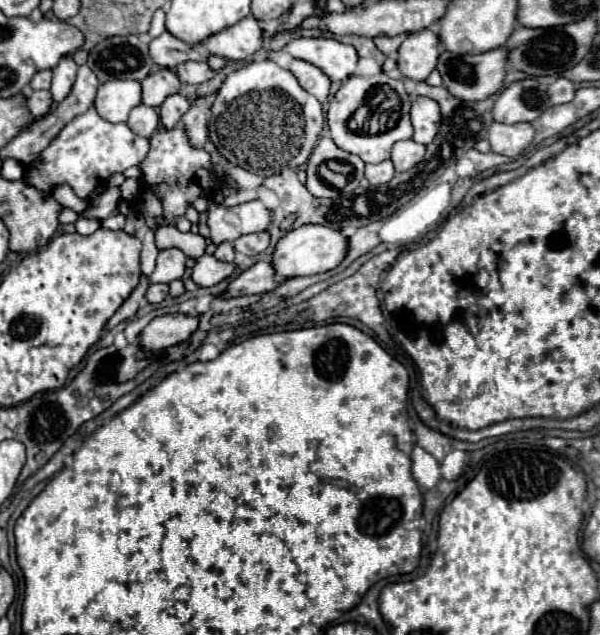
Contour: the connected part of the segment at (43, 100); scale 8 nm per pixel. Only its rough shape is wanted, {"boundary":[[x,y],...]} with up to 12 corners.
{"boundary":[[50,90],[28,92],[26,106],[34,118],[52,110]]}

